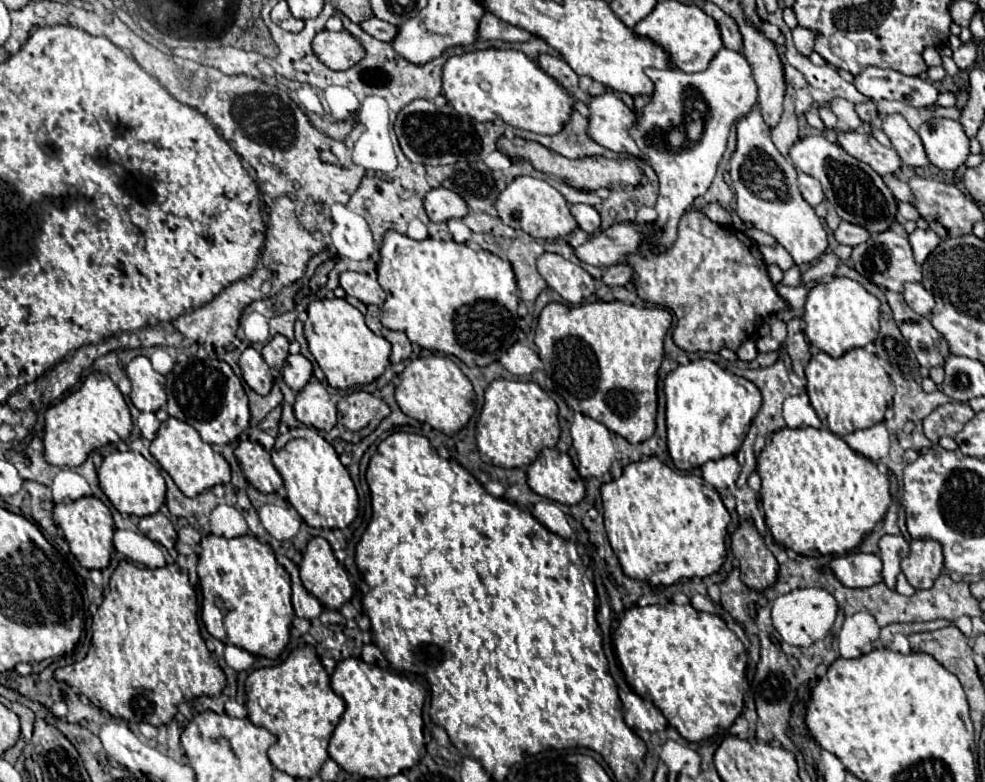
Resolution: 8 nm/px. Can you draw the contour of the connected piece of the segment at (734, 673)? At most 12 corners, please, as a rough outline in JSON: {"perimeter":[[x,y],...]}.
{"perimeter":[[691,604],[633,605],[627,683],[689,743],[741,715],[747,653]]}

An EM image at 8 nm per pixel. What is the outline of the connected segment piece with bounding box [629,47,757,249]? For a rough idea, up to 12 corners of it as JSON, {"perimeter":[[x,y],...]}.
{"perimeter":[[747,59],[647,69],[629,133],[659,177],[667,249],[755,105]]}

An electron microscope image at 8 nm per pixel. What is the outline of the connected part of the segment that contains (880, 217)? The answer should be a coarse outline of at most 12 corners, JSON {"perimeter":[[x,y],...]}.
{"perimeter":[[809,135],[789,157],[843,221],[879,235],[897,199],[837,143]]}

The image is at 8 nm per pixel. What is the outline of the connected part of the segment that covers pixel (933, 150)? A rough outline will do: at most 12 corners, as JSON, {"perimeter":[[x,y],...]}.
{"perimeter":[[931,119],[919,137],[929,163],[955,171],[969,157],[959,121]]}

